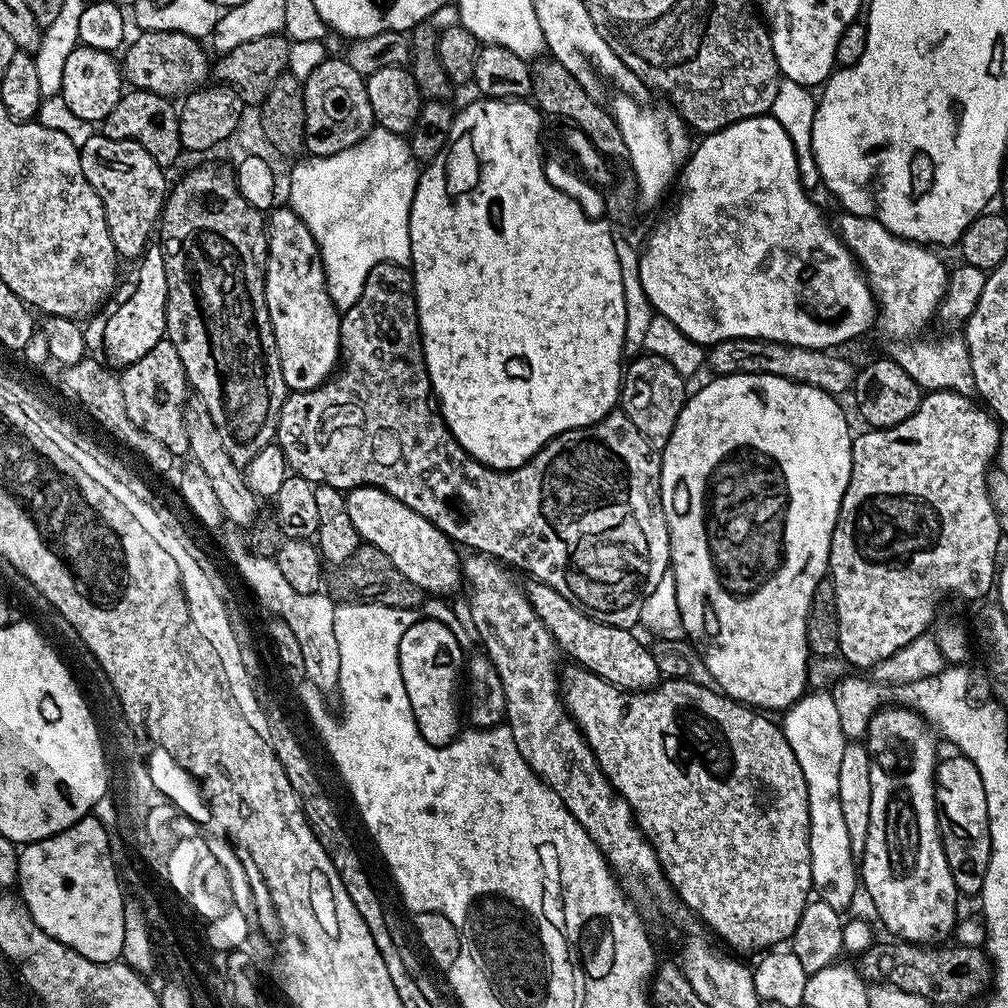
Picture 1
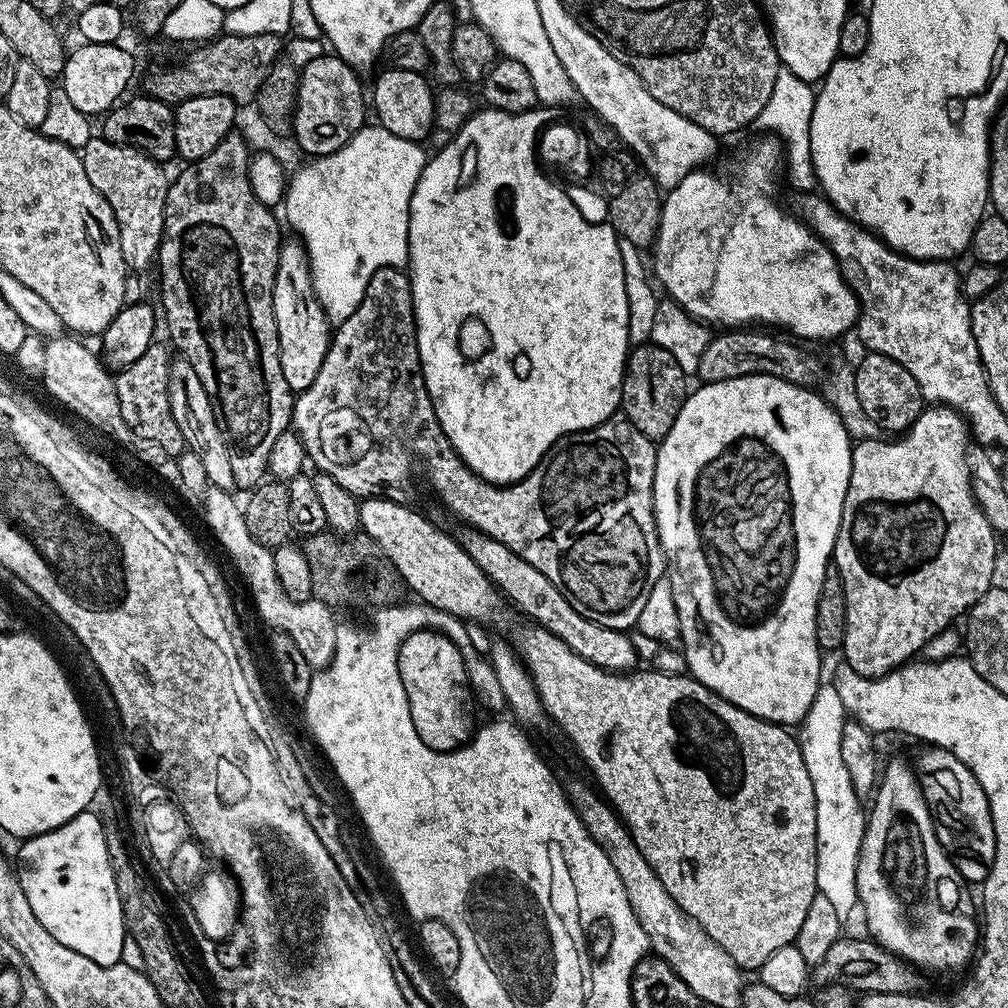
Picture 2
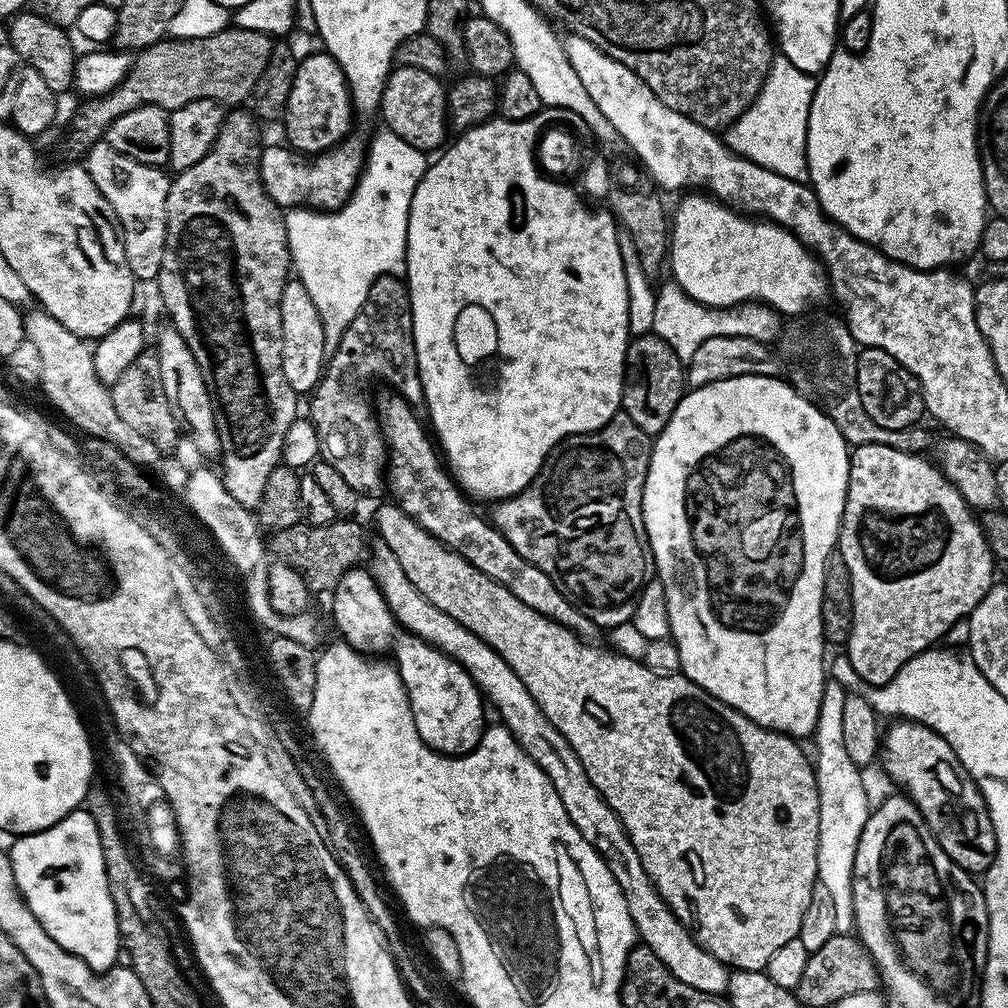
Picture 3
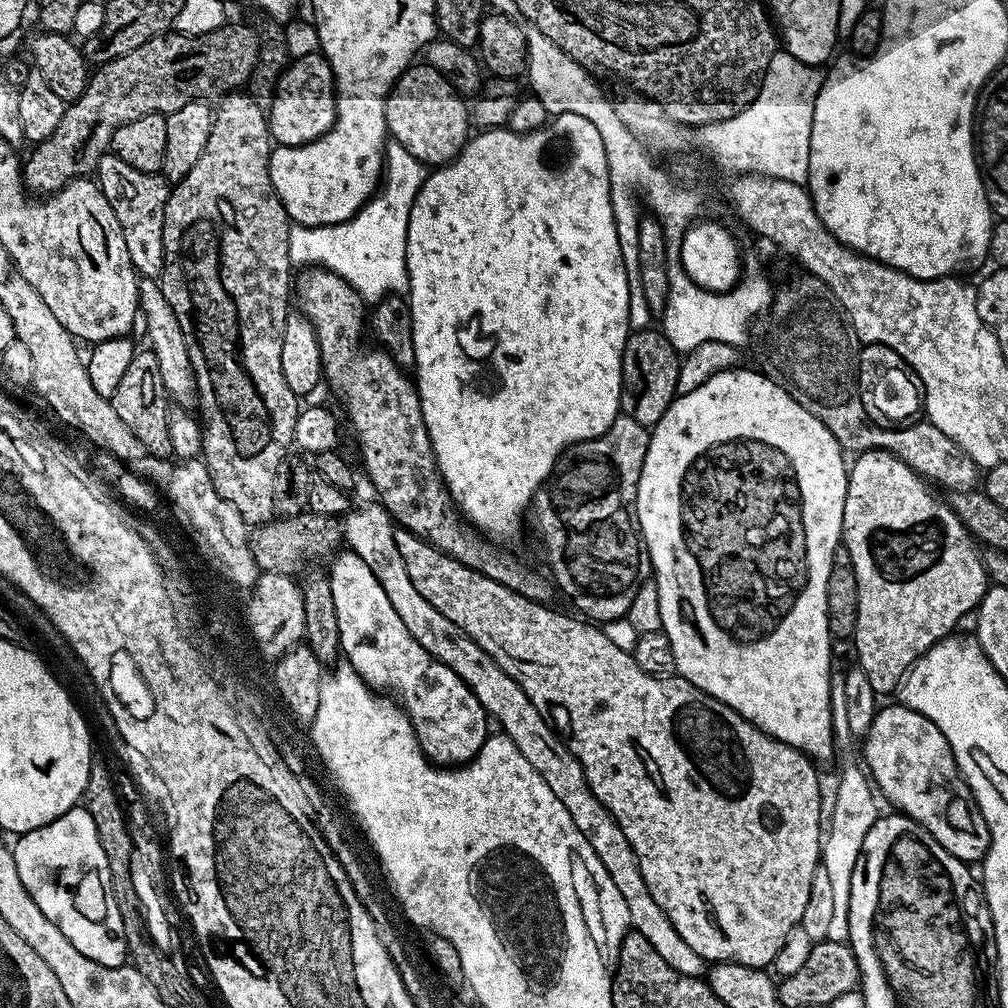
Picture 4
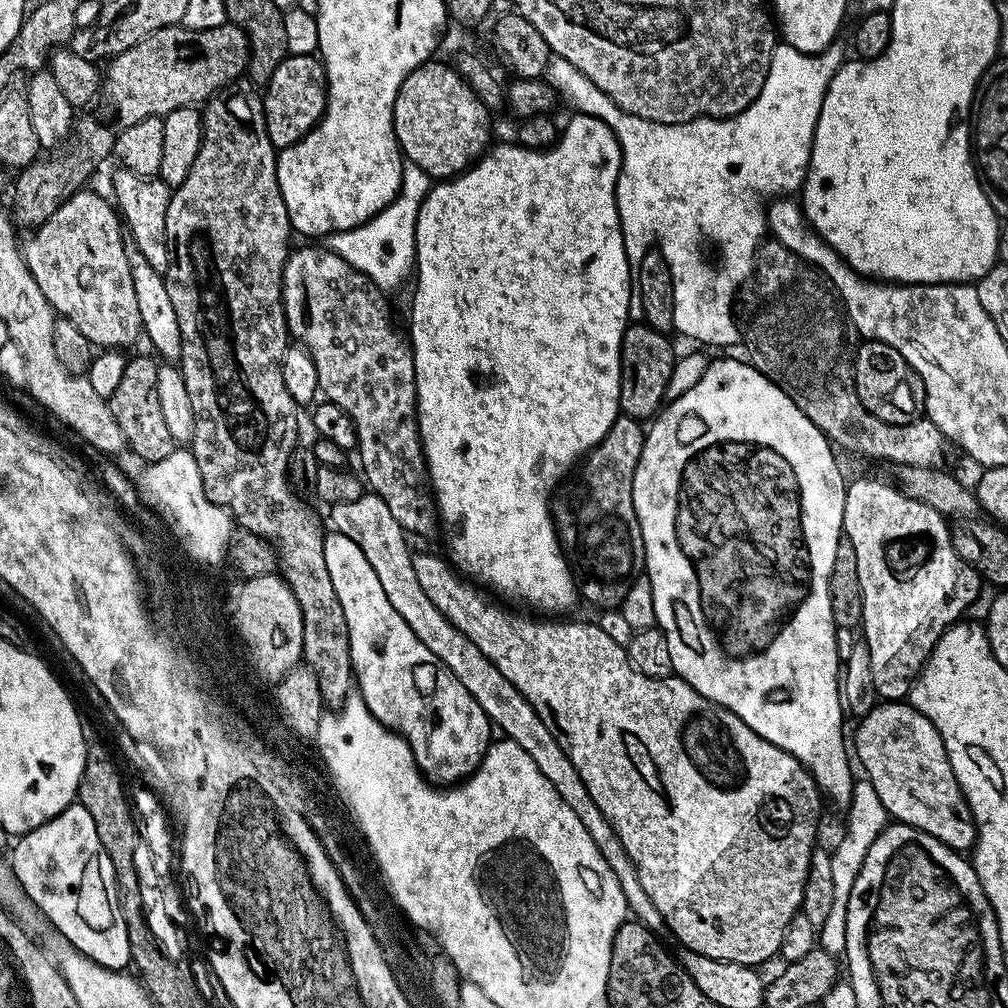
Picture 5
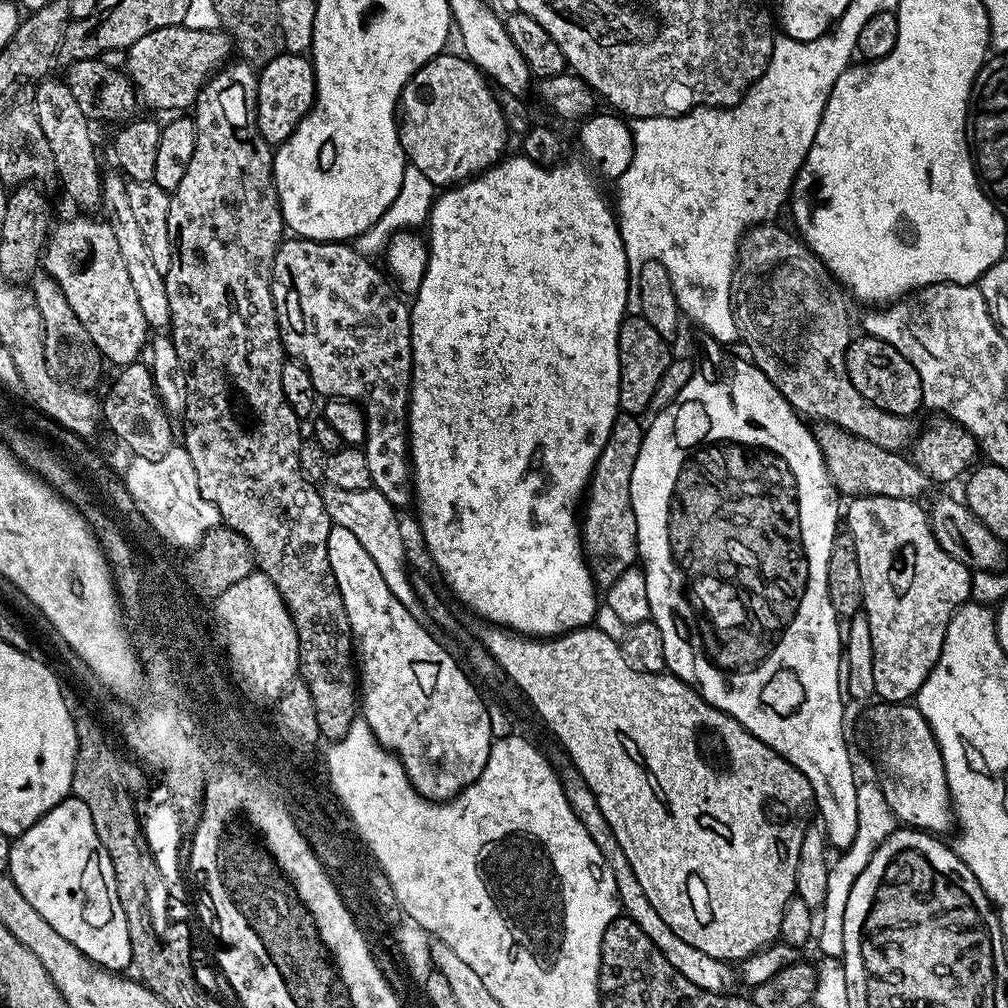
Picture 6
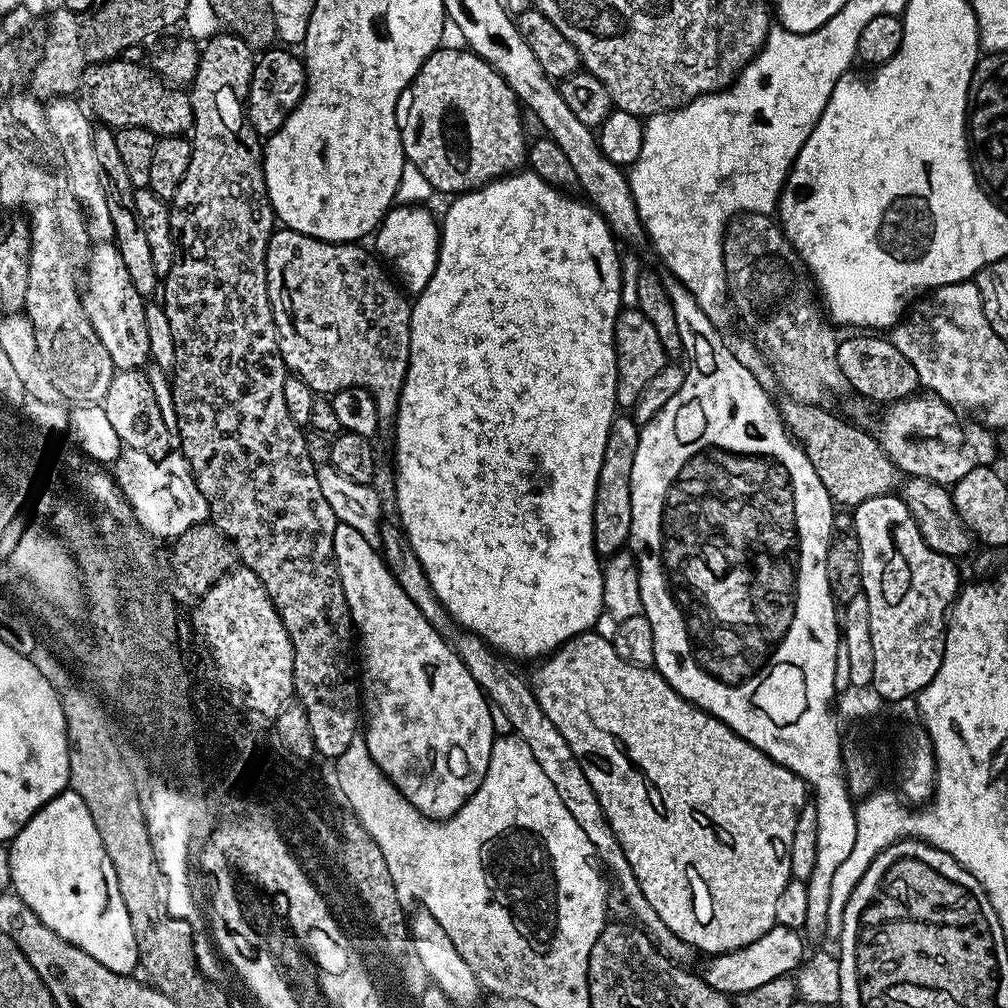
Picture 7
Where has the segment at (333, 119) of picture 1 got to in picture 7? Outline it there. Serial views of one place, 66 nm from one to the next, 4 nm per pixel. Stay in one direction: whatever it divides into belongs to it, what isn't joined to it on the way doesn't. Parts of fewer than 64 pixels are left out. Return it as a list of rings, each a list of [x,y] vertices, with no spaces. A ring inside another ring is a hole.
[[[273,46],[261,51],[252,65],[252,77],[246,93],[246,115],[248,123],[261,138],[273,136],[304,97],[308,76],[304,73],[303,59],[292,52],[295,51],[284,46]]]

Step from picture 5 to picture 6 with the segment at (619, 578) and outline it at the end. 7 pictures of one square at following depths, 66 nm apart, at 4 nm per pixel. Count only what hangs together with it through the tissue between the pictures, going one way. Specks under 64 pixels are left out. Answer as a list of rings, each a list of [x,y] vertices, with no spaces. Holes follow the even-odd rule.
[[[619,413],[611,427],[610,438],[603,447],[595,470],[589,480],[589,487],[582,510],[581,547],[584,549],[585,560],[594,578],[598,574],[596,566],[608,566],[608,516],[628,516],[628,562],[622,569],[633,567],[637,561],[637,520],[630,502],[630,474],[634,474],[634,462],[638,462],[638,450],[642,450],[644,441],[643,423],[628,413]]]

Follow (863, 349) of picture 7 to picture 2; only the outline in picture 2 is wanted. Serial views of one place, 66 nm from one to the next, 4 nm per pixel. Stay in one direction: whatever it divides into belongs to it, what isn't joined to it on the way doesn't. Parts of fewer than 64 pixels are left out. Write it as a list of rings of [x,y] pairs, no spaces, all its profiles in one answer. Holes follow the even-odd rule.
[[[868,352],[860,360],[860,365],[854,368],[856,374],[856,393],[858,394],[858,402],[862,402],[862,410],[866,414],[866,418],[870,418],[870,422],[876,424],[877,429],[886,431],[888,434],[903,434],[911,428],[912,424],[920,416],[926,407],[926,401],[918,382],[914,378],[914,374],[910,374],[910,370],[906,370],[906,366],[902,366],[898,362],[894,362],[894,358],[883,356],[877,352]]]

